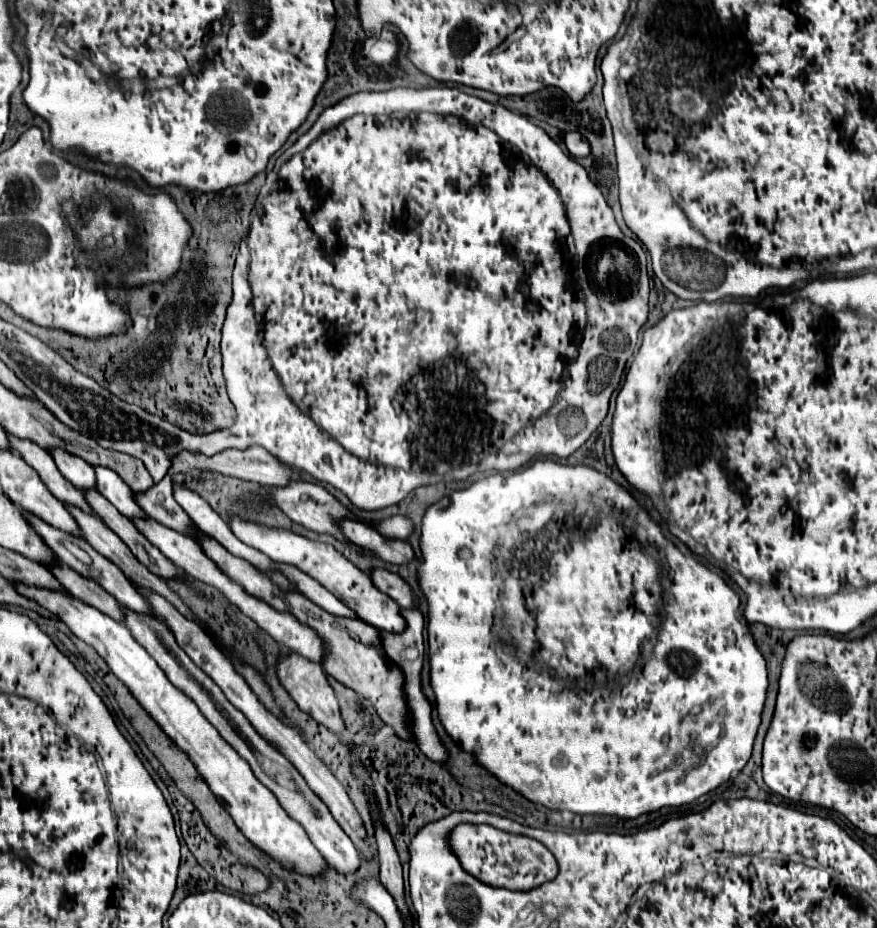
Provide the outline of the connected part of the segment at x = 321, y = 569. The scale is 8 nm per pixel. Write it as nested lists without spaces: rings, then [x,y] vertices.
[[[231,518],[229,526],[241,542],[257,548],[259,552],[269,556],[273,562],[293,564],[299,570],[303,570],[305,574],[309,574],[311,578],[315,578],[331,594],[335,594],[349,610],[353,610],[357,614],[357,618],[365,620],[367,624],[371,624],[379,630],[395,632],[395,634],[405,630],[407,624],[405,624],[405,618],[401,616],[399,604],[391,596],[387,596],[385,592],[375,588],[371,578],[365,572],[361,572],[357,566],[353,566],[347,558],[343,558],[333,546],[307,540],[307,538],[303,538],[299,534],[293,534],[293,532],[279,532],[279,530],[273,530],[273,528],[259,528],[259,524],[243,524],[243,520],[239,520],[239,518]]]

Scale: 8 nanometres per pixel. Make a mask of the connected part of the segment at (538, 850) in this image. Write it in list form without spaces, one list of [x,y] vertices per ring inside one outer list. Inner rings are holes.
[[[459,824],[451,834],[451,846],[453,846],[453,852],[457,852],[461,866],[471,876],[491,886],[501,886],[511,890],[531,890],[539,884],[553,880],[559,872],[555,856],[541,842],[527,836],[509,834],[509,832],[491,828],[487,824],[481,824],[481,826]]]

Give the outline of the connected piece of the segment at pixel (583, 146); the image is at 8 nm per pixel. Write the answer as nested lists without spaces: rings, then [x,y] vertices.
[[[567,132],[563,140],[565,140],[567,150],[569,150],[571,156],[575,156],[575,158],[583,158],[583,156],[589,156],[589,154],[591,154],[589,142],[587,142],[579,132]]]

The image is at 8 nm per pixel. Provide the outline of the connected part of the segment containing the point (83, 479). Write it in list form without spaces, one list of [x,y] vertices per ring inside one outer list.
[[[55,452],[53,460],[59,472],[63,474],[63,478],[69,480],[77,490],[85,492],[95,488],[97,480],[95,480],[95,470],[91,468],[91,464],[79,460],[77,456],[67,456],[67,452]]]

